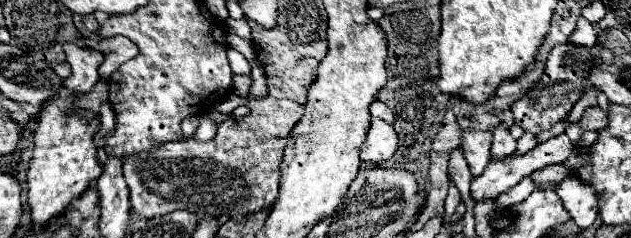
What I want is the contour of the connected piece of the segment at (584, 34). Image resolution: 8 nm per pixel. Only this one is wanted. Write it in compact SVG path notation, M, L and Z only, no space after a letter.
M580 16L576 30L570 34L568 40L574 42L574 44L586 44L588 48L592 48L596 44L596 30L594 30L594 26L586 18Z

